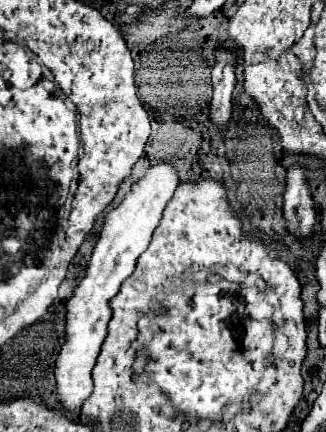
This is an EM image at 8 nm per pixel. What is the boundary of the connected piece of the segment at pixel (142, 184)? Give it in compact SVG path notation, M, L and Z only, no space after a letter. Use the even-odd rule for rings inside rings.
M158 163L148 169L148 173L126 193L120 207L112 209L106 215L104 229L94 247L90 265L86 269L86 277L78 283L74 297L68 299L68 315L66 315L66 343L56 359L56 385L58 399L68 407L78 411L86 397L92 393L92 377L90 371L98 359L100 345L106 337L106 327L112 317L110 299L120 291L124 279L128 279L134 271L136 259L148 247L150 237L156 225L162 219L162 211L166 203L172 199L178 187L176 169L170 163Z

